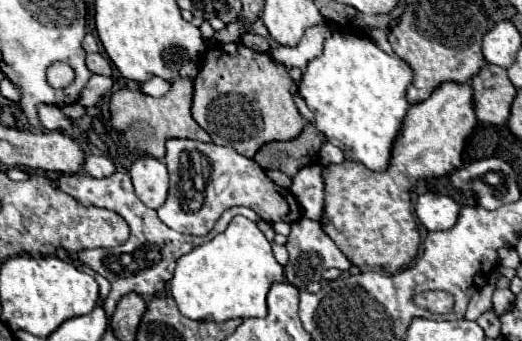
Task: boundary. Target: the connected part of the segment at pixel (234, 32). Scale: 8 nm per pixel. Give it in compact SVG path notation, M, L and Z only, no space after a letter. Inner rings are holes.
M231 23L223 31L217 31L215 33L215 39L221 41L221 43L231 43L231 41L239 41L241 35L243 35L241 33L241 25L239 23Z

